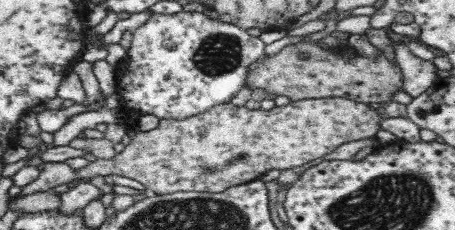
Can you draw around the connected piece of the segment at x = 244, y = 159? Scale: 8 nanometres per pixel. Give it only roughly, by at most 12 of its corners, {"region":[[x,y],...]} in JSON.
{"region":[[326,97],[222,103],[137,131],[79,171],[18,196],[120,175],[221,193],[376,138],[383,115]]}

